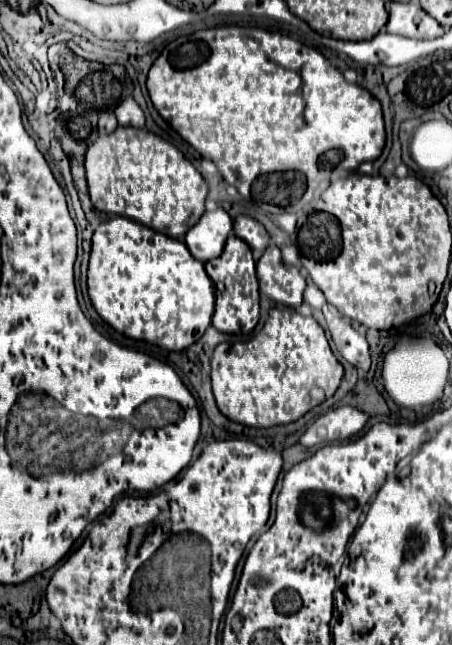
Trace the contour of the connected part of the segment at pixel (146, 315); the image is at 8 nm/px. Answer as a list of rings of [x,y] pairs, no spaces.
[[[111,218],[97,226],[93,234],[93,250],[87,276],[89,298],[97,314],[129,338],[145,340],[161,348],[179,352],[201,338],[201,334],[211,324],[215,310],[215,290],[211,278],[205,274],[203,264],[189,254],[183,242],[159,234],[129,218]]]

